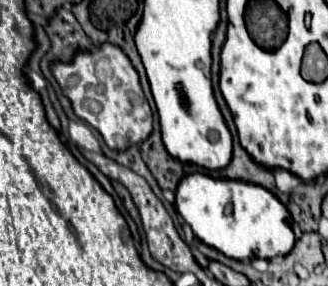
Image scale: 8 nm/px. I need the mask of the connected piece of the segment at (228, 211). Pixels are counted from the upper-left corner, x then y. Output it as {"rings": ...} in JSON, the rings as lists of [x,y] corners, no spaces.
{"rings":[[[204,173],[186,175],[176,189],[176,211],[194,231],[196,239],[230,259],[272,259],[288,255],[294,247],[292,217],[286,207],[264,187],[244,181],[212,179]]]}

